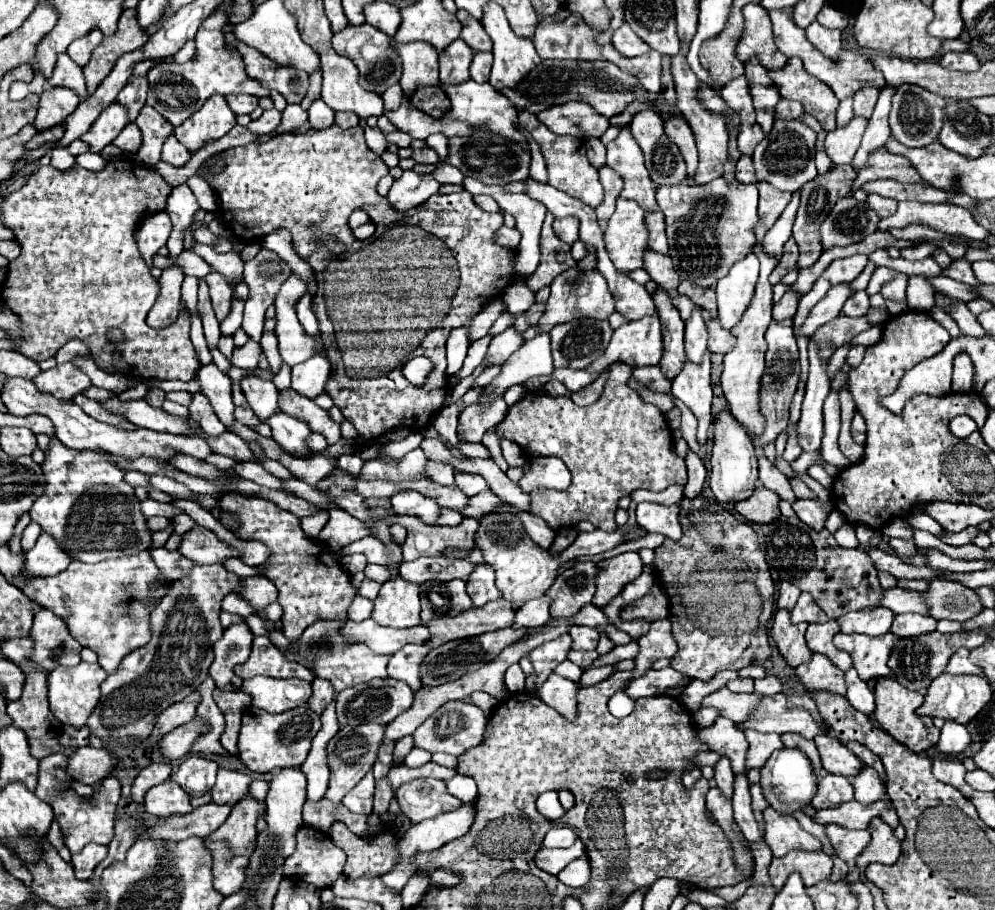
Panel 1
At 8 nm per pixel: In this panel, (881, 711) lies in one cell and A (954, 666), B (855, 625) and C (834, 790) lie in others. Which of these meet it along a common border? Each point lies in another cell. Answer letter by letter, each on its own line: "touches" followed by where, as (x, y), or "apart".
A: apart
B: apart
C: apart

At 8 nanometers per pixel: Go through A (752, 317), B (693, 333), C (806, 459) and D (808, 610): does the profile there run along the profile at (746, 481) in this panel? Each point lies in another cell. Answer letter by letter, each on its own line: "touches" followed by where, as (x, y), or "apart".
A: touches (740, 422)
B: apart
C: apart
D: apart

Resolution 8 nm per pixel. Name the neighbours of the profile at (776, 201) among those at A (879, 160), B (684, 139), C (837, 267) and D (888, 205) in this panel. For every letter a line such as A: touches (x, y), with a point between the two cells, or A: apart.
A: apart
B: apart
C: apart
D: apart

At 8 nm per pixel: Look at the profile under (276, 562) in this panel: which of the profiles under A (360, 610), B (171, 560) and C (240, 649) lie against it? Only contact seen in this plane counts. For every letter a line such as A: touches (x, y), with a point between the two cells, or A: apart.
A: touches (349, 605)
B: apart
C: apart

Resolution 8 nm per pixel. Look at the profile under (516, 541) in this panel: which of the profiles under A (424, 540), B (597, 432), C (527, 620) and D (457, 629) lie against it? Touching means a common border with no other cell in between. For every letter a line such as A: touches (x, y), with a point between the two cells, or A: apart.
A: touches (475, 533)
B: touches (605, 530)
C: touches (530, 600)
D: touches (509, 602)

